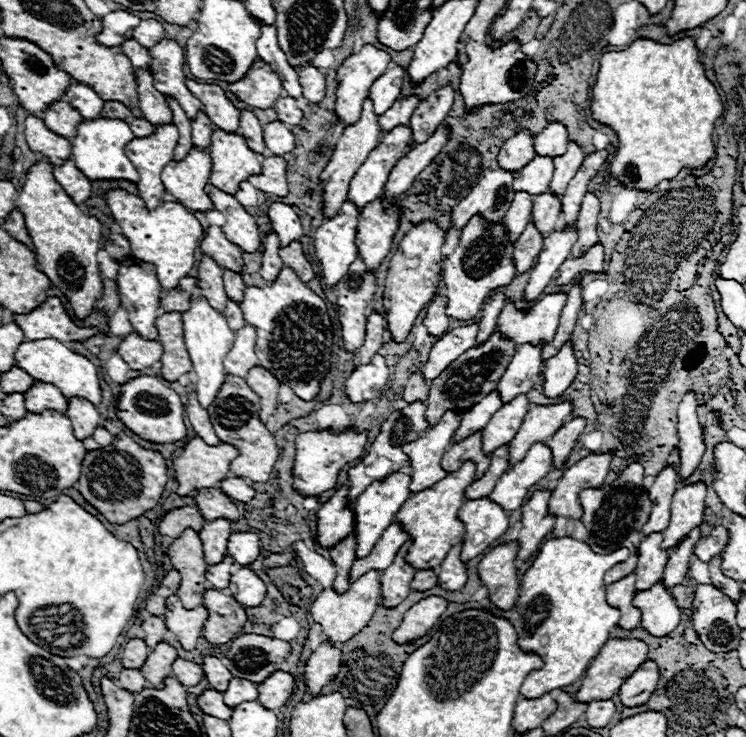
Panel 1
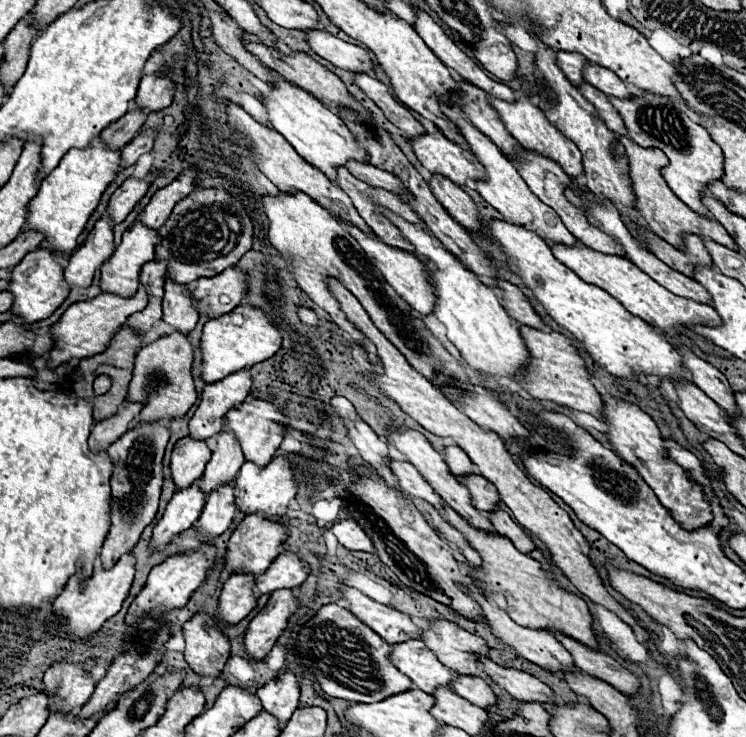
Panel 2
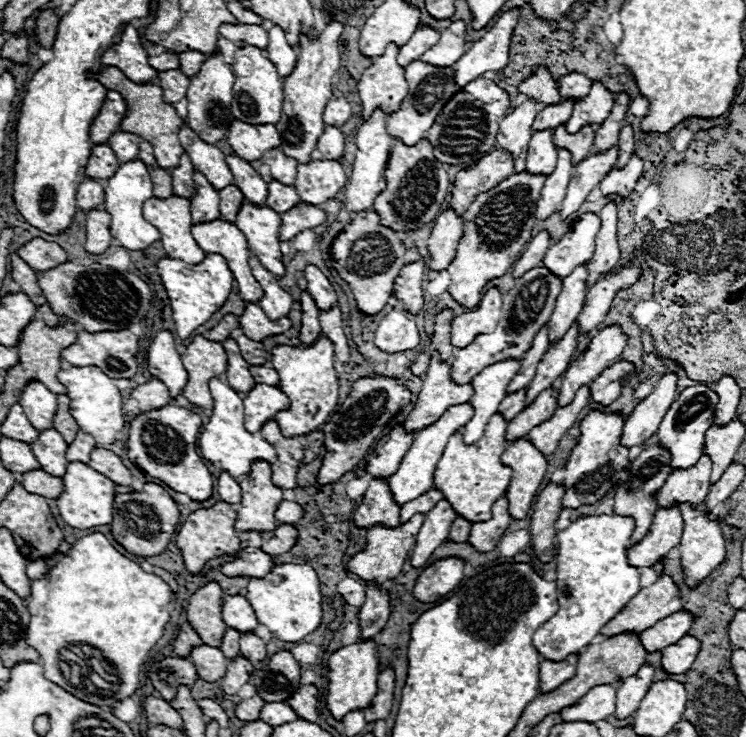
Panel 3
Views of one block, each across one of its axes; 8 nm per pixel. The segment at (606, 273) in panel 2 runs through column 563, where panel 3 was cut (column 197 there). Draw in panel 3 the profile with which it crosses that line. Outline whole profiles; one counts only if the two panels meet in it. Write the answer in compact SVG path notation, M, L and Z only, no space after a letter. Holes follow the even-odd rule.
M172 194L170 198L148 198L144 202L144 218L156 226L160 240L170 258L198 264L204 258L202 248L192 238L190 226L190 200Z

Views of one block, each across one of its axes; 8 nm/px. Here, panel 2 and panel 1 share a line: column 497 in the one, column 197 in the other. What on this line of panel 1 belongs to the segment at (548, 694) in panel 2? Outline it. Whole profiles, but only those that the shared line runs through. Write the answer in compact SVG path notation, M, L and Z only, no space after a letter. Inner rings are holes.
M176 658L174 664L172 664L172 674L178 678L178 682L182 682L184 686L196 686L202 678L204 678L204 672L202 672L202 666L196 664L196 662L190 662L190 660L184 660L184 658Z

